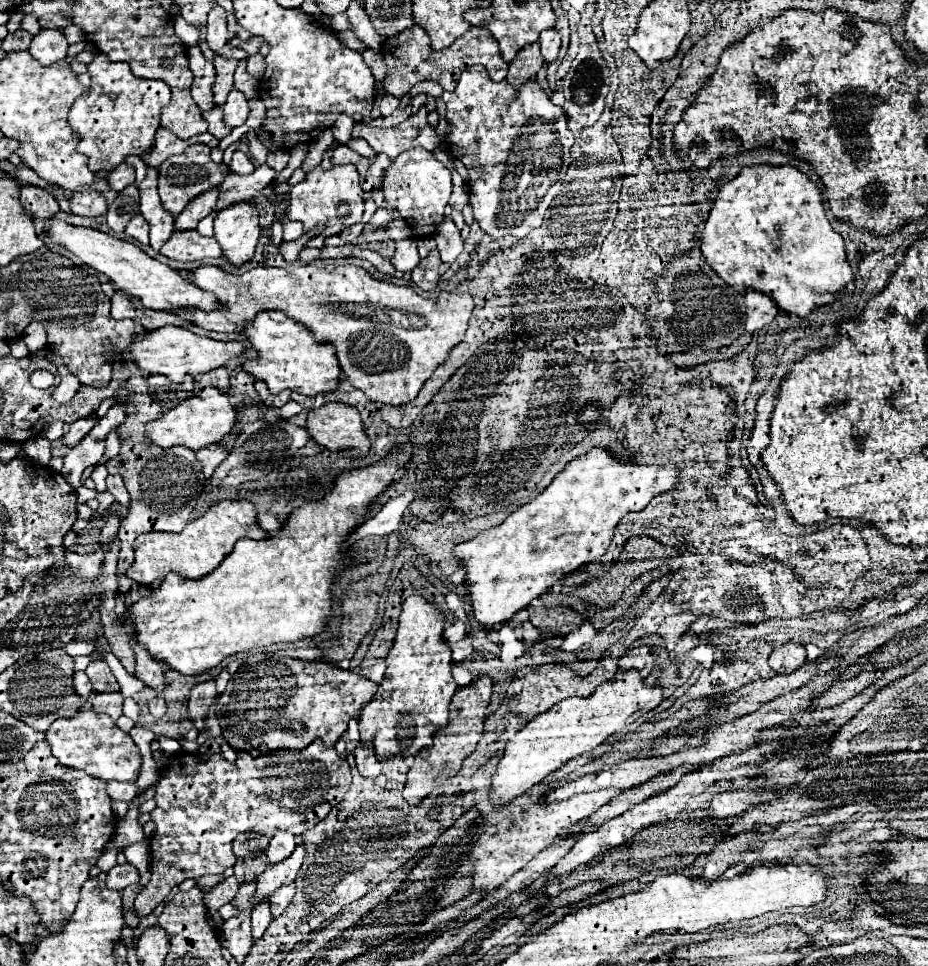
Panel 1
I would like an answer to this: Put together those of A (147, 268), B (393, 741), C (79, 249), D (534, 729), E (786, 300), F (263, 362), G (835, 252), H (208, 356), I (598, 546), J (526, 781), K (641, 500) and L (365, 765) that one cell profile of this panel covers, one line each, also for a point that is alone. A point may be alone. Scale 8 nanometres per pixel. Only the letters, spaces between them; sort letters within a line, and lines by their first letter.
A C
B
D J
E G
F
H
I K
L

